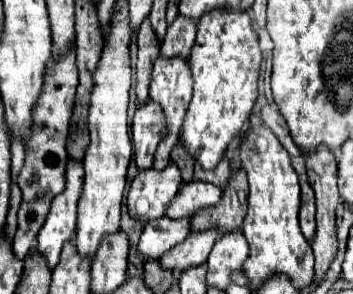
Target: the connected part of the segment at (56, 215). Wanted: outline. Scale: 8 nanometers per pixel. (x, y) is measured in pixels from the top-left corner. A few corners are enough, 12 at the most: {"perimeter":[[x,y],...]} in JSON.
{"perimeter":[[82,163],[66,167],[66,189],[52,201],[36,251],[48,269],[74,237]]}

